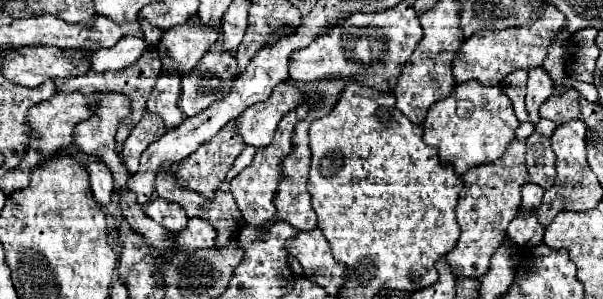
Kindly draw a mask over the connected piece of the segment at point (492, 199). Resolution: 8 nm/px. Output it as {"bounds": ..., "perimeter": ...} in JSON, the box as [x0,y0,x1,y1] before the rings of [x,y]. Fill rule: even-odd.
{"bounds":[445,140,529,280],"perimeter":[[[513,140],[513,144],[509,144],[509,150],[501,156],[501,160],[495,160],[493,164],[475,166],[461,176],[465,188],[455,208],[455,218],[461,228],[461,236],[455,248],[449,254],[445,254],[455,276],[477,280],[489,270],[491,256],[501,246],[507,224],[515,218],[519,210],[521,188],[523,184],[529,182],[529,174],[525,168],[525,152],[527,152],[525,142]],[[515,200],[519,200],[519,204]]]}

